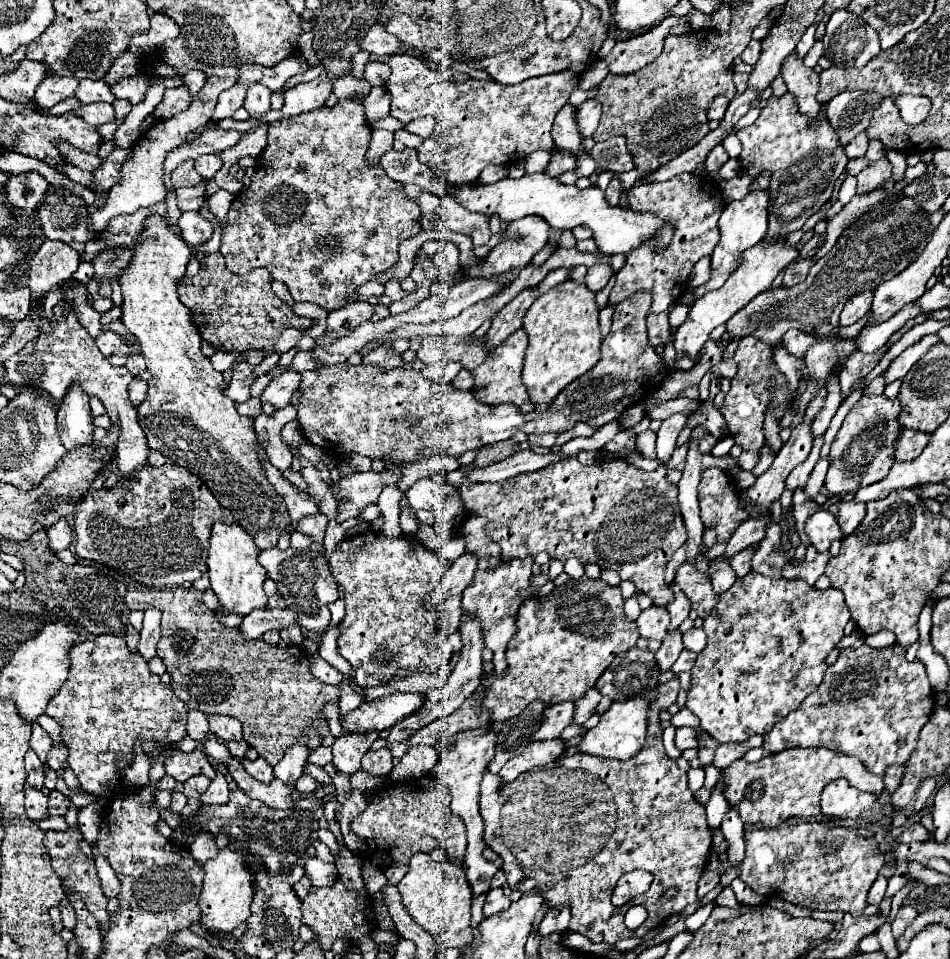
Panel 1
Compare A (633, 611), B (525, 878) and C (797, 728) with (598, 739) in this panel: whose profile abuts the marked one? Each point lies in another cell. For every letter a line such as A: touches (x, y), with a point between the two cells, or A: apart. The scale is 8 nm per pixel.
A: apart
B: touches (638, 752)
C: apart

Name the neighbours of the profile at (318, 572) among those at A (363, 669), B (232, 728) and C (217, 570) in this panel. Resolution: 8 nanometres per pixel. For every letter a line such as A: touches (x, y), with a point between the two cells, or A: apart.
A: touches (331, 573)
B: apart
C: touches (261, 565)

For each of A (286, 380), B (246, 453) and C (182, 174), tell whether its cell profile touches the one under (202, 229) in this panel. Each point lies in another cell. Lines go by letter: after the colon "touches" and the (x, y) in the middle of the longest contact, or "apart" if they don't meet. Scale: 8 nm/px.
A: apart
B: touches (184, 240)
C: apart

